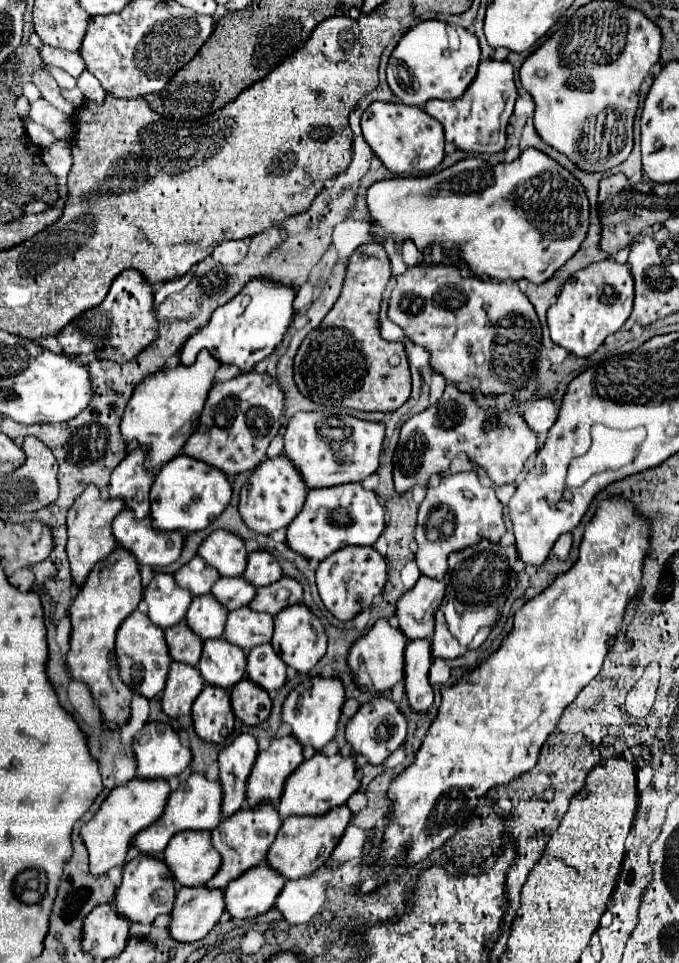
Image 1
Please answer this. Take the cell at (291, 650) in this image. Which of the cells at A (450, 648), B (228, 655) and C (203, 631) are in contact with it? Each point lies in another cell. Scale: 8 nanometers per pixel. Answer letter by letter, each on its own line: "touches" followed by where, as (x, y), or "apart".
A: apart
B: apart
C: apart

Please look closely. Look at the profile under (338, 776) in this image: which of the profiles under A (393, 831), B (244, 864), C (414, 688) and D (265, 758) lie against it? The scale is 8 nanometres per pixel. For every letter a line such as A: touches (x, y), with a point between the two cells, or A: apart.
A: apart
B: touches (277, 812)
C: apart
D: touches (287, 778)

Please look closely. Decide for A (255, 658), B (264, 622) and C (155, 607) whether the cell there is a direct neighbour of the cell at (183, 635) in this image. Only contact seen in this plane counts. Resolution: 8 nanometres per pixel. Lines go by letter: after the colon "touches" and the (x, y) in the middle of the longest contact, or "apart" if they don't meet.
A: apart
B: apart
C: touches (175, 624)

